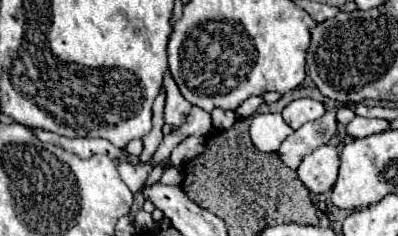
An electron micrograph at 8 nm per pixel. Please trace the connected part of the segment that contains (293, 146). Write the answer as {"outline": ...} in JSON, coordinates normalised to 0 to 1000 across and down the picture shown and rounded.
{"outline":[[[819,479],[804,504],[779,513],[754,547],[744,547],[709,606],[709,623],[698,631],[698,657],[729,716],[744,725],[764,657],[784,648],[804,614],[819,614],[839,564],[844,564],[844,479]]]}

